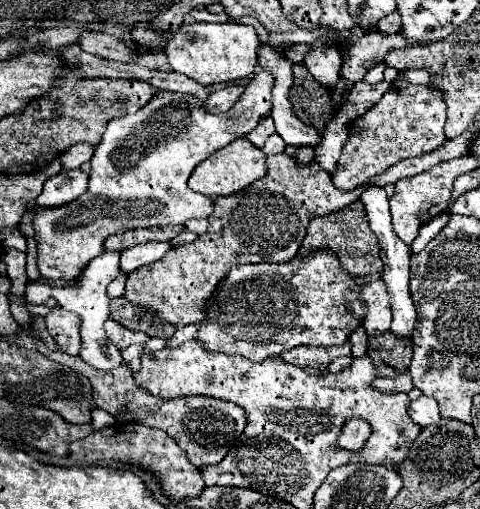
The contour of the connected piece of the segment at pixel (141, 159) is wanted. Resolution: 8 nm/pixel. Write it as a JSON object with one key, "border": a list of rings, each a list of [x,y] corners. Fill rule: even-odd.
{"border":[[[268,70],[254,74],[250,84],[244,90],[244,96],[226,112],[226,114],[208,114],[202,102],[188,94],[158,92],[144,108],[136,114],[110,120],[102,142],[98,144],[92,156],[92,170],[88,180],[88,190],[76,198],[72,204],[58,208],[38,208],[34,216],[34,238],[38,242],[38,270],[46,280],[76,280],[82,268],[102,254],[104,240],[110,234],[126,232],[132,228],[150,228],[150,226],[170,226],[184,224],[188,218],[208,218],[214,210],[214,204],[204,194],[196,194],[188,188],[188,178],[196,164],[206,160],[216,150],[228,146],[232,140],[246,136],[258,126],[258,122],[270,114],[272,108],[272,86],[274,76]]]}

